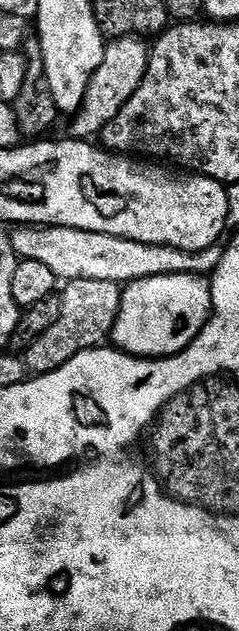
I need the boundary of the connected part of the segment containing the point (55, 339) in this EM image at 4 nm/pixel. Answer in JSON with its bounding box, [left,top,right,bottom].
[23,279,122,376]

